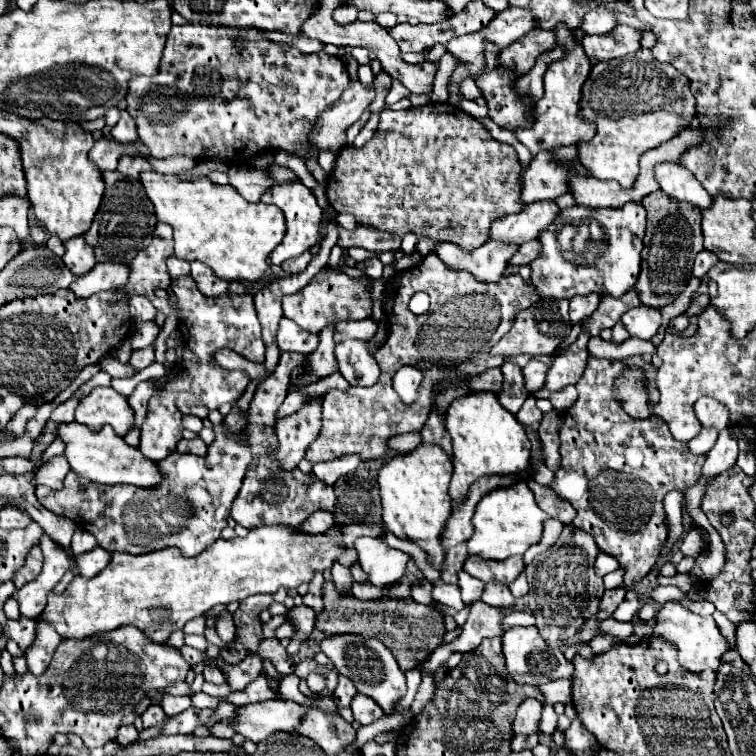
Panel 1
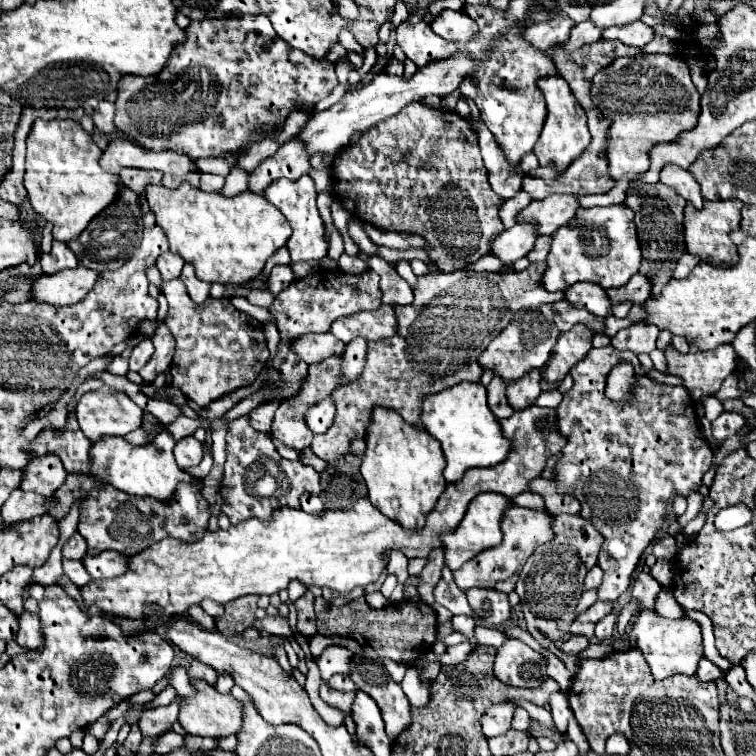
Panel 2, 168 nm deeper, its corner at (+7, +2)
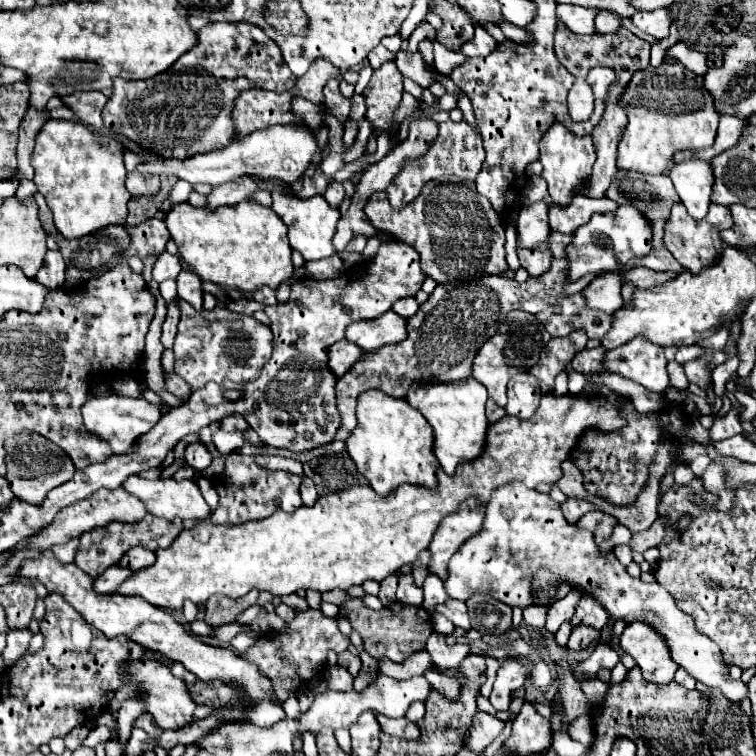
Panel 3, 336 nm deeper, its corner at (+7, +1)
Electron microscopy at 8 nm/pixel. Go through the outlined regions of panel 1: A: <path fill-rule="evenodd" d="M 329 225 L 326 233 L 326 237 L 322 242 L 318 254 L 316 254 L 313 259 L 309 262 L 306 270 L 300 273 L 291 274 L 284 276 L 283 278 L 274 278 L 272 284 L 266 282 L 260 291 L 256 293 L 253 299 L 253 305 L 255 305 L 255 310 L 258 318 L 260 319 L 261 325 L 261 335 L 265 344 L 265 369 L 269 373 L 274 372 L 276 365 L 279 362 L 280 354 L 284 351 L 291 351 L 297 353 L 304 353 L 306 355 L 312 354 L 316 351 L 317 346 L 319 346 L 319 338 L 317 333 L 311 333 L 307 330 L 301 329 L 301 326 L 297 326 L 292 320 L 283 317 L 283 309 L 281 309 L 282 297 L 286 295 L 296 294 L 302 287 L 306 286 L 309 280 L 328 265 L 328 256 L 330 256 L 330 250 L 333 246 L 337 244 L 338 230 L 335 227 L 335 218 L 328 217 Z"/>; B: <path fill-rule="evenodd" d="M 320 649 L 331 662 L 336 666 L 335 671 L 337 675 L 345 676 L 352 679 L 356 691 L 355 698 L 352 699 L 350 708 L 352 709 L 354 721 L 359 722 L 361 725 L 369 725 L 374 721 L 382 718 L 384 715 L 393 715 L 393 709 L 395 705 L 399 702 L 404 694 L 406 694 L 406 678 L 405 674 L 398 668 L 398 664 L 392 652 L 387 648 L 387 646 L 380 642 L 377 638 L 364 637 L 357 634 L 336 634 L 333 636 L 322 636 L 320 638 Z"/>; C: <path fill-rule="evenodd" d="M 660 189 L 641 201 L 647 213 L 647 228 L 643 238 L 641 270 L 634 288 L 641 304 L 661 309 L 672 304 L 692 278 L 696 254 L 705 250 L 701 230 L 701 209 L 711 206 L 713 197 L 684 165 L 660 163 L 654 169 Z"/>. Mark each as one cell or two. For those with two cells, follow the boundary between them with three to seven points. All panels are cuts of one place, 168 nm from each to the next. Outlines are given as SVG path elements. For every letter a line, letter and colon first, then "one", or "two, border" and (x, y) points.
A: two, border (283, 317), (278, 323), (275, 337), (276, 344), (281, 351)
B: two, border (359, 694), (368, 695), (385, 714)
C: two, border (659, 190), (661, 189), (669, 197), (691, 203), (700, 209)

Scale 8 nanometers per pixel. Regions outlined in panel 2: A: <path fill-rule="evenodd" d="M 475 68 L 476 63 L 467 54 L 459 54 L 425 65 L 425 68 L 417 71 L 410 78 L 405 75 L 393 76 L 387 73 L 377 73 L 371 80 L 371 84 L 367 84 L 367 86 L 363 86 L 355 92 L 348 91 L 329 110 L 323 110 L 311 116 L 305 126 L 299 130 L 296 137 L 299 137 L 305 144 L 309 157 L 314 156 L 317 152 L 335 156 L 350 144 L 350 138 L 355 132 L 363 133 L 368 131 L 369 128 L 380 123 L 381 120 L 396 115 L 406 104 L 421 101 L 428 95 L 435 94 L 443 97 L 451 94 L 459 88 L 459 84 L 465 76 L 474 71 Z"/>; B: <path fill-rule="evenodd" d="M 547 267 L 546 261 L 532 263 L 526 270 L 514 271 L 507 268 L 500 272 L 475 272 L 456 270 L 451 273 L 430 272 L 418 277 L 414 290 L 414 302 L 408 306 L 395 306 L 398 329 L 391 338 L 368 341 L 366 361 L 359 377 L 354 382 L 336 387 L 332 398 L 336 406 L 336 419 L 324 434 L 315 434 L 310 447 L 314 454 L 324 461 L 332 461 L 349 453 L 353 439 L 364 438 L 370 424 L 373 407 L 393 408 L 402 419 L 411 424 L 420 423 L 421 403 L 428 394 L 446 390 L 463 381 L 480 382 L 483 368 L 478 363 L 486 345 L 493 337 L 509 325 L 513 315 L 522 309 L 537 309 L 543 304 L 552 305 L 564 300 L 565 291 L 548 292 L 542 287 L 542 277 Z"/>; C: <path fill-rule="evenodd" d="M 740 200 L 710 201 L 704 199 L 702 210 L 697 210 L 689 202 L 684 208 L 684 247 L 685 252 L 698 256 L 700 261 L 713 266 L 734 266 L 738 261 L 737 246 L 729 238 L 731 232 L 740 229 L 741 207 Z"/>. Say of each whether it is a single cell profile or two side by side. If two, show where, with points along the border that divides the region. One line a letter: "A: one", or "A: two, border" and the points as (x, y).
A: one
B: one
C: one

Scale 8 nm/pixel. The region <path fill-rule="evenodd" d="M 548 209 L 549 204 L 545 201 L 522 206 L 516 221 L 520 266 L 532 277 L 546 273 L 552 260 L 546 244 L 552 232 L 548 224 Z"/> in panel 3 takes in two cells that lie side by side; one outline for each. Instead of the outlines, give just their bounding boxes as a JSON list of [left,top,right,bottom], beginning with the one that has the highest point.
[[516,201,552,249],[517,244,552,276]]

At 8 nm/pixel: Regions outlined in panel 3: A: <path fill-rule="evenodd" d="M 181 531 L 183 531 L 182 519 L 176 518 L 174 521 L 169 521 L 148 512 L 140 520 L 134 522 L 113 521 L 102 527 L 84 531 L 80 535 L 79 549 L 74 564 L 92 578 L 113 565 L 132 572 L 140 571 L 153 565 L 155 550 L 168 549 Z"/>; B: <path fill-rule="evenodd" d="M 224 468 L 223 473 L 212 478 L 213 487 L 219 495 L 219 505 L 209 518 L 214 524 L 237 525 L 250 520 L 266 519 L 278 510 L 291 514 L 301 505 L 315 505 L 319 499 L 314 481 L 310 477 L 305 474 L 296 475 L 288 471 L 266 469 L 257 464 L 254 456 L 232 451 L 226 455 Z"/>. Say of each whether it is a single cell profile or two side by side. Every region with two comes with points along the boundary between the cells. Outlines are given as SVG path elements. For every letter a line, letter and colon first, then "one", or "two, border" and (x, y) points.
A: two, border (154, 551), (136, 545), (129, 548), (118, 559), (116, 564)
B: two, border (306, 476), (299, 488), (303, 504)

